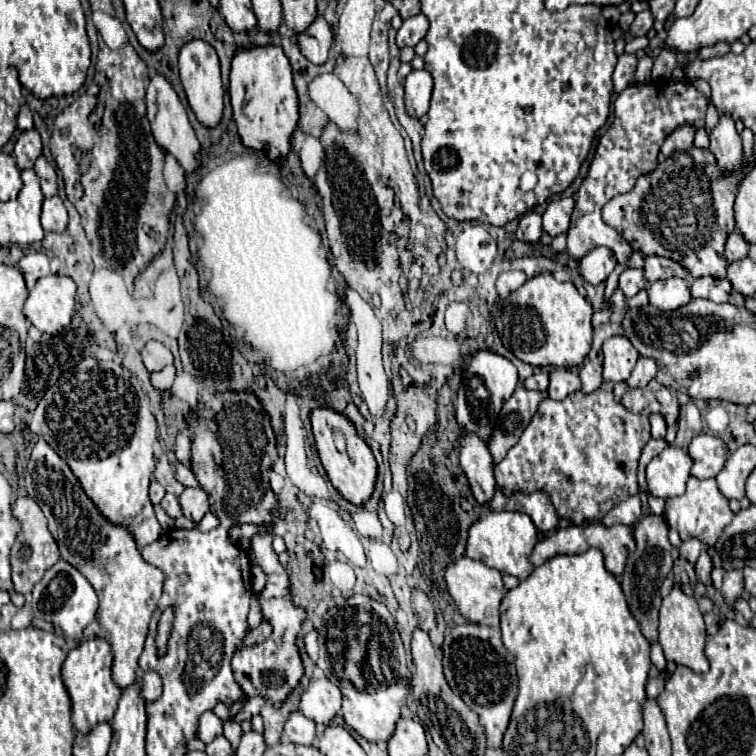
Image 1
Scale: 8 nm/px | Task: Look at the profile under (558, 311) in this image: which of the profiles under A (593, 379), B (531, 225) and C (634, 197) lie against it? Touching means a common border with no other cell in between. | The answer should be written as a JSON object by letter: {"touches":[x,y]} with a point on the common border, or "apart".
{"A":{"touches":[584,359]},"B":"apart","C":"apart"}

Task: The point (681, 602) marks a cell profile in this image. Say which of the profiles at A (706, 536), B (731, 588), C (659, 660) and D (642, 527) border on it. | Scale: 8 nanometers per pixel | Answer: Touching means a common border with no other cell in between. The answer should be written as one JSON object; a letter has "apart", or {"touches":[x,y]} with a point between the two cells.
{"A":"apart","B":"apart","C":{"touches":[662,650]},"D":{"touches":[657,619]}}

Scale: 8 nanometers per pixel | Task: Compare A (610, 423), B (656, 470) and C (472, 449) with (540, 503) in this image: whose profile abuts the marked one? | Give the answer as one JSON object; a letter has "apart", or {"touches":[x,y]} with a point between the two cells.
{"A":{"touches":[532,492]},"B":"apart","C":{"touches":[492,498]}}

